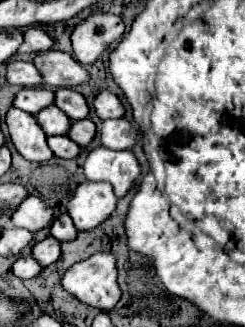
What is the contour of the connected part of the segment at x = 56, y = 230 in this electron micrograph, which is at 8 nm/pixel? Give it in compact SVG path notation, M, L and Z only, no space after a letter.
M60 214L52 226L50 226L50 234L58 240L58 242L68 242L68 240L74 240L78 230L74 228L74 224L70 222L70 216L68 214Z

